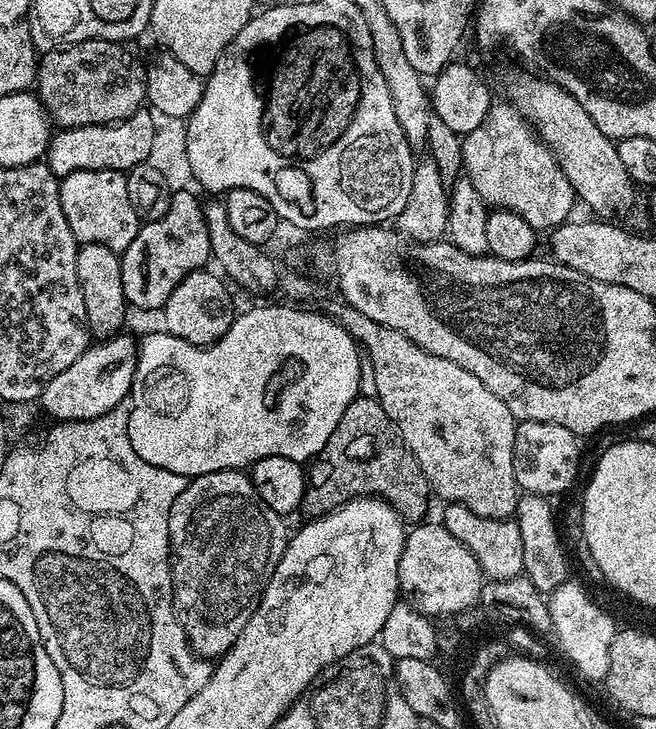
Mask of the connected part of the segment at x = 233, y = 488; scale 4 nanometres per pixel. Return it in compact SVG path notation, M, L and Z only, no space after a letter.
M227 468L221 472L207 472L201 476L193 476L187 481L182 490L182 494L178 494L178 498L174 502L174 506L170 510L170 522L168 529L172 535L170 541L170 567L172 569L172 608L176 612L176 619L180 622L180 628L184 631L184 637L188 639L188 645L197 656L205 661L215 661L230 650L230 646L234 646L234 642L238 638L238 634L242 634L242 626L246 626L246 622L250 622L253 610L258 606L258 602L264 597L264 588L268 584L268 577L272 575L272 571L278 566L278 562L282 558L282 554L288 549L290 539L289 529L284 529L281 513L273 512L267 508L265 504L260 503L260 493L255 484L243 471Z

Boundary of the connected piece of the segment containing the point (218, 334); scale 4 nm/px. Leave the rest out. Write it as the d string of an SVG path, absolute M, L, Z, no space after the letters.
M201 270L189 274L172 291L162 309L162 315L168 319L167 331L186 342L201 346L214 344L220 340L226 334L226 330L230 330L232 321L238 315L237 309L232 309L232 296L228 293L229 285L219 275L216 277L214 273L208 271Z

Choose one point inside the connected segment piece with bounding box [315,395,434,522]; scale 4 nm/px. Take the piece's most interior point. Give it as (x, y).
(366, 456)

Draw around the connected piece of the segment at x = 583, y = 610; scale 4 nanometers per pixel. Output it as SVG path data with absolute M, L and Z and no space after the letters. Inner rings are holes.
M575 578L559 584L547 597L552 632L564 651L564 656L588 680L603 681L610 666L610 648L618 631L618 624L604 608L592 601L592 596Z

